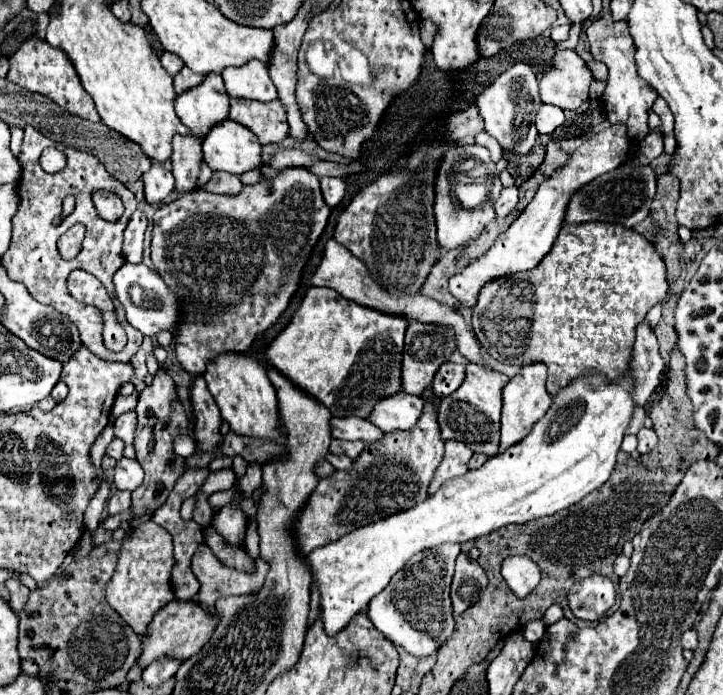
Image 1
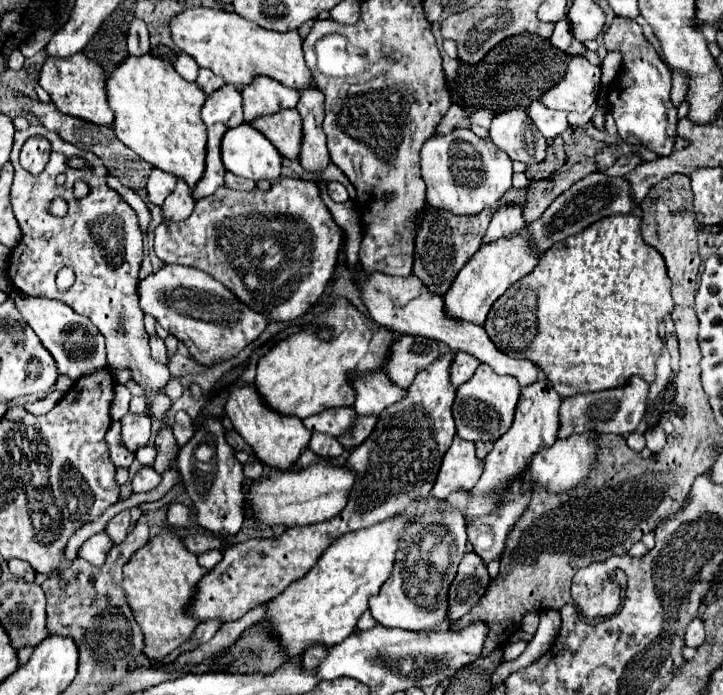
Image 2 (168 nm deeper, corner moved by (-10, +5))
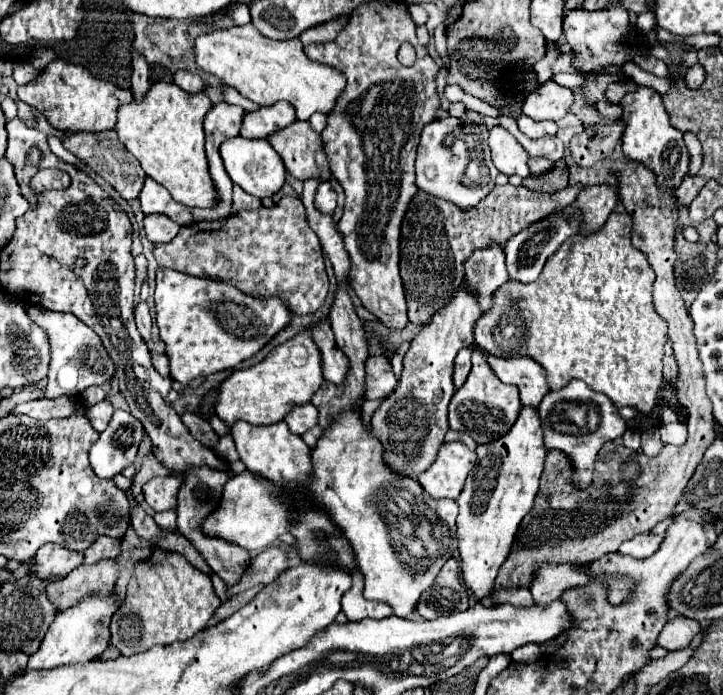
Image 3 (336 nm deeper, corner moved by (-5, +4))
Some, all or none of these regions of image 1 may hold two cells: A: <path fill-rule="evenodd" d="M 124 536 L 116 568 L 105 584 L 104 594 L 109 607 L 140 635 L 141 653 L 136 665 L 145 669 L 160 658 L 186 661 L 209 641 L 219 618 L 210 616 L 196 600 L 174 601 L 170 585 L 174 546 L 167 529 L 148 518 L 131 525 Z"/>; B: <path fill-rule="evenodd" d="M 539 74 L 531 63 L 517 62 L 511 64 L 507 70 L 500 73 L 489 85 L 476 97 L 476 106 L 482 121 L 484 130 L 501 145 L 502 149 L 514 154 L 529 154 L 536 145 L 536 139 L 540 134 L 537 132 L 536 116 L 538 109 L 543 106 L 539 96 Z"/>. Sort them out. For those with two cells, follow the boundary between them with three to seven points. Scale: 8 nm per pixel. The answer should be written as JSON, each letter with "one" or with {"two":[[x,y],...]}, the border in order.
{"A":{"two":[[173,601],[167,602],[152,617],[146,630],[140,636]]},"B":"one"}

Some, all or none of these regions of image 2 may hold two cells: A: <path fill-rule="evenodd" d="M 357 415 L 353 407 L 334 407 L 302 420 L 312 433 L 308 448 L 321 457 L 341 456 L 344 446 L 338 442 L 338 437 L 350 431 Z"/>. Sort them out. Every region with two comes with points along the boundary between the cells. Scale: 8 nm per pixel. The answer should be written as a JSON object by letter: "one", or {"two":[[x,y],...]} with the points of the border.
{"A":{"two":[[311,432],[321,431],[333,435],[337,439]]}}

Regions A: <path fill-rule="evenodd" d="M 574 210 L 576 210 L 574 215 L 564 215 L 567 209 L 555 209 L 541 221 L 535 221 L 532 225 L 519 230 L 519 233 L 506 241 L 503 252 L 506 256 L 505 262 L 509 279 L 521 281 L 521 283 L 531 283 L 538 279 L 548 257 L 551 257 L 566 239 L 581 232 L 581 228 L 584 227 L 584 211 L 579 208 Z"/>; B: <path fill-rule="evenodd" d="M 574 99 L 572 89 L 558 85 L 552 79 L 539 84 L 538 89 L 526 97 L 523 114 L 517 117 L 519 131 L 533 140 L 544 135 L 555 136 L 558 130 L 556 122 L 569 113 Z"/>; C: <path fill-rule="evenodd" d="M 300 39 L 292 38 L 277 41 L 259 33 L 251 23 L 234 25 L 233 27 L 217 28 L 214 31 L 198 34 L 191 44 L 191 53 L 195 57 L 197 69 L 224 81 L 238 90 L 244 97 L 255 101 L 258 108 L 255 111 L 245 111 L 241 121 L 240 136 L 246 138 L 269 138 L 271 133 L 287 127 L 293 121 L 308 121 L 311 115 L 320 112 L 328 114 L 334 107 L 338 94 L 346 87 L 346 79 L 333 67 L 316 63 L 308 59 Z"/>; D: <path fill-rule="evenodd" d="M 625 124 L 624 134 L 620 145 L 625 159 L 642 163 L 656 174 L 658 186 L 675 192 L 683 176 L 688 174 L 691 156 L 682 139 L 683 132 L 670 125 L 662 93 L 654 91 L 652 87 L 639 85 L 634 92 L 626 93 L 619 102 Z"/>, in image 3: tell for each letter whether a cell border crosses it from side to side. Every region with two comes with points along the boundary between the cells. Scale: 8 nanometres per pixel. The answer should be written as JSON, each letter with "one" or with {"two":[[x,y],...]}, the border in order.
{"A":"one","B":{"two":[[523,114],[527,114],[534,120],[549,119],[555,122]]},"C":{"two":[[259,106],[271,104],[276,100],[285,100],[294,110],[297,119]]},"D":"one"}

